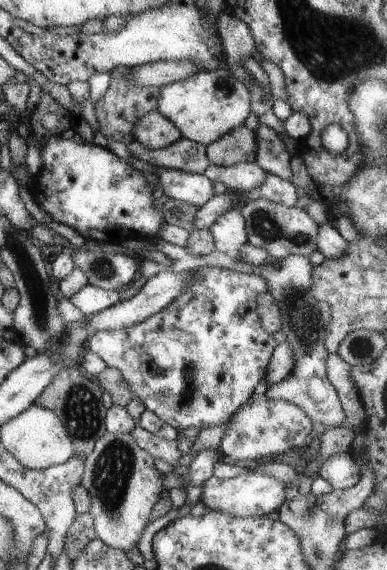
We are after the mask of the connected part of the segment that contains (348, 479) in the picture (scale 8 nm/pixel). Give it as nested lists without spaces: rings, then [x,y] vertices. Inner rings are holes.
[[[351,452],[336,454],[323,462],[319,473],[337,490],[355,486],[360,479],[360,468]]]

